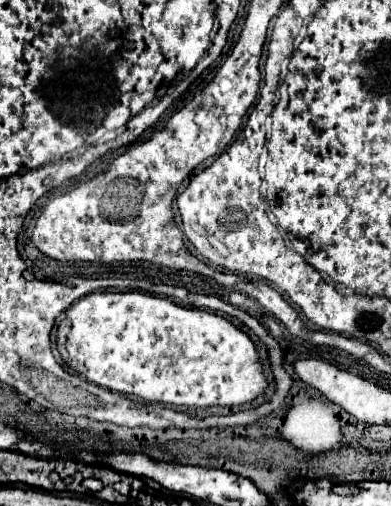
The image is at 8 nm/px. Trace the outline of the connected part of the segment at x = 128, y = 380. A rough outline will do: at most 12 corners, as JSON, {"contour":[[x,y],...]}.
{"contour":[[90,293],[56,343],[90,383],[176,407],[268,385],[230,321]]}

